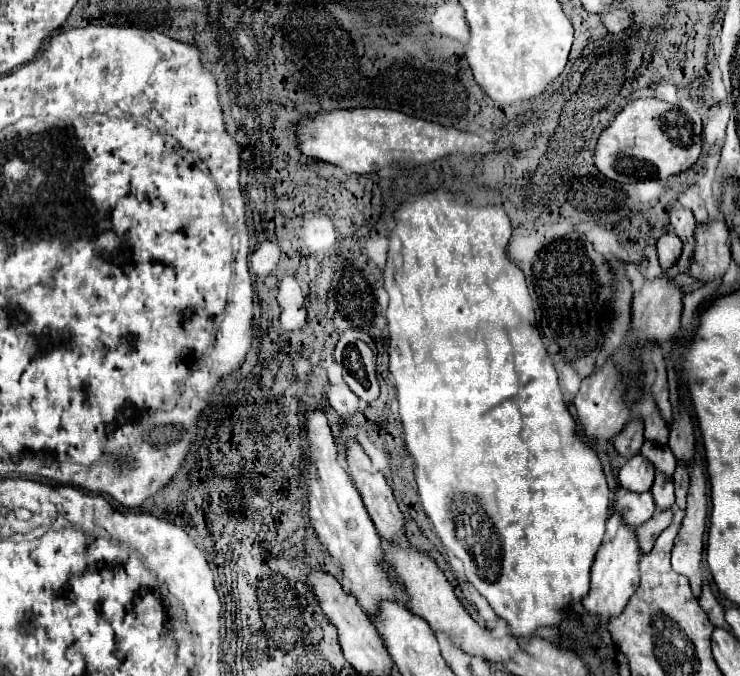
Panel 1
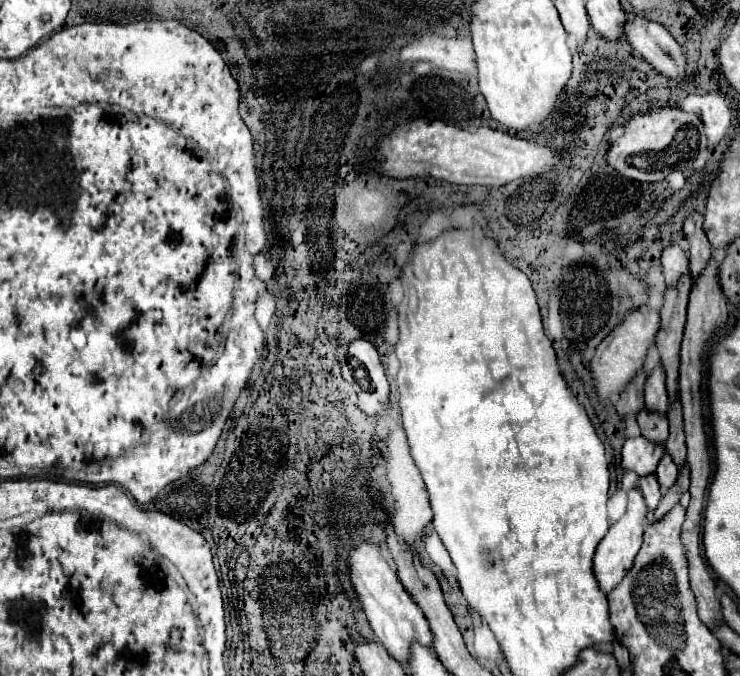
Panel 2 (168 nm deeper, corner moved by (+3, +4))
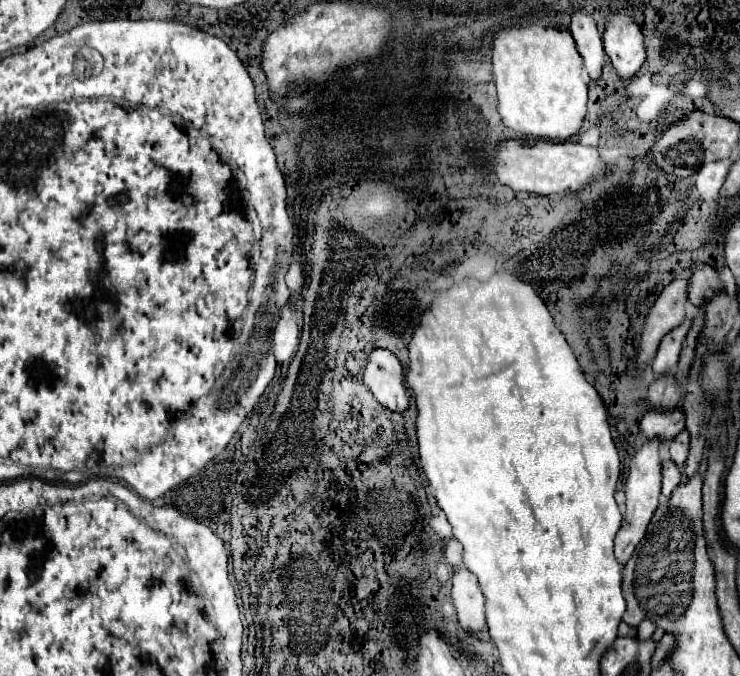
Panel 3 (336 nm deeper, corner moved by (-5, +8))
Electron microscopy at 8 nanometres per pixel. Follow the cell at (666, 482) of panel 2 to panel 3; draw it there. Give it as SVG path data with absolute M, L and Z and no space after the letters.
M683 430L681 434L677 434L671 444L669 444L669 454L671 454L671 460L677 462L679 466L685 464L687 460L687 454L689 454L689 432Z

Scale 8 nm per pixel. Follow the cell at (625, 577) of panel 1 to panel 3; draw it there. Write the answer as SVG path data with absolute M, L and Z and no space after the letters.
M653 438L653 440L645 440L639 450L635 452L635 456L631 458L631 464L629 464L629 476L627 476L627 482L625 482L625 494L627 494L627 514L623 518L623 526L619 528L617 532L617 538L615 538L615 556L621 564L625 564L635 546L639 544L639 540L643 538L645 530L647 530L647 524L653 516L653 510L657 508L657 500L659 500L659 494L661 494L661 456L659 456L659 446L661 446L661 440L659 438Z

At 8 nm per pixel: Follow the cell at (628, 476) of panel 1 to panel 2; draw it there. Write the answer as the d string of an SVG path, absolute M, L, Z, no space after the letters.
M631 438L625 440L623 452L621 452L621 468L631 470L639 476L653 474L657 470L657 462L663 456L661 446L653 446L647 438Z

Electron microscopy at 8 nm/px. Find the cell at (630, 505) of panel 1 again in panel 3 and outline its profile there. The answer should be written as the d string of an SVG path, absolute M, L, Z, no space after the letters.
M669 443L660 446L660 456L662 460L662 487L661 492L669 496L681 482L681 468L669 458Z

